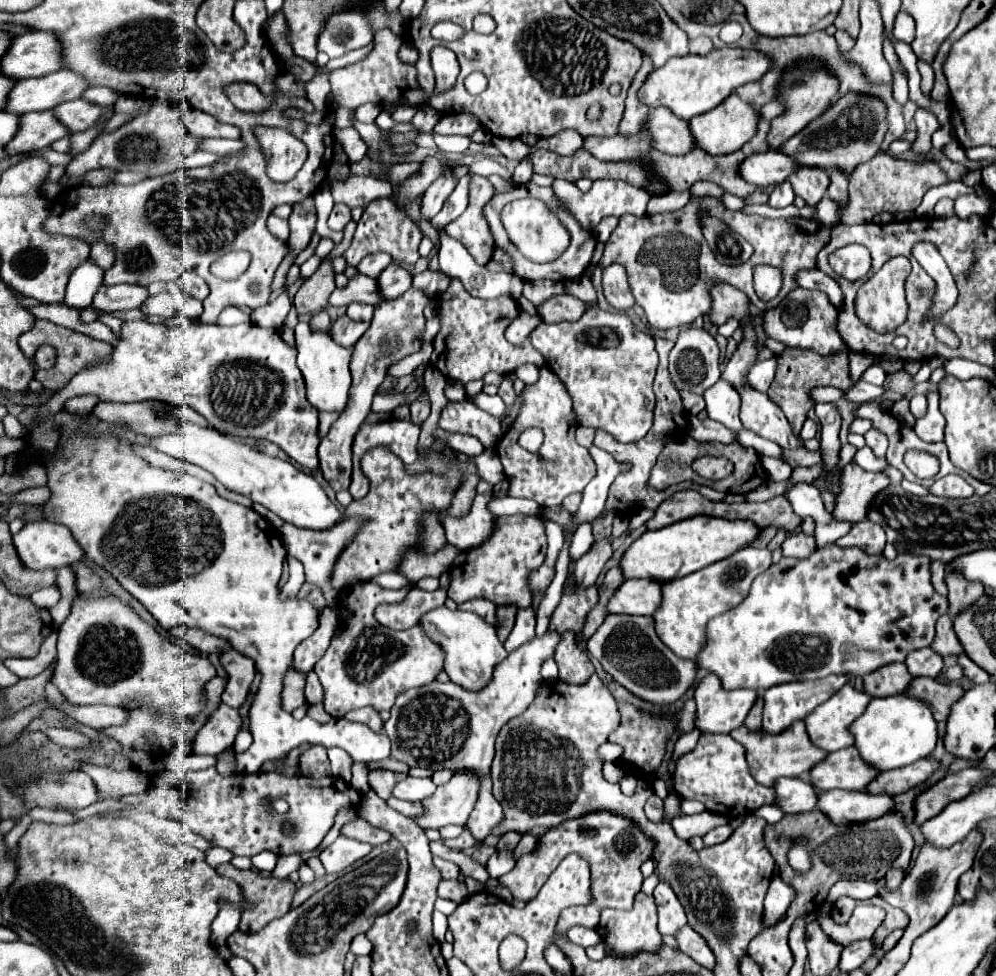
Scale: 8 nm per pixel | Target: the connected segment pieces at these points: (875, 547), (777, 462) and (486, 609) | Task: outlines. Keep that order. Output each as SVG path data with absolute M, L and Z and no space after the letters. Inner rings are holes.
M861 521L861 523L855 523L853 529L837 541L837 545L861 547L863 551L867 551L871 555L879 555L879 553L883 553L883 547L885 547L885 531L881 527L877 527L875 523Z
M761 456L761 464L770 481L780 482L789 479L792 467L784 460Z
M471 599L471 601L465 601L463 605L459 605L461 611L473 611L477 613L479 617L483 617L487 623L493 625L493 617L495 617L495 609L493 609L493 603L489 603L487 599Z

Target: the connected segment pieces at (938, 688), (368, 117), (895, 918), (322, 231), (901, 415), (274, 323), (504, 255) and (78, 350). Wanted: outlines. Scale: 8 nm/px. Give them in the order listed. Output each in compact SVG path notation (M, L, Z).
M917 677L913 679L911 687L907 689L907 695L925 699L925 703L931 707L935 721L939 727L945 727L945 719L949 717L949 707L963 695L965 691L957 683L941 683L937 679L929 677Z
M361 105L361 107L357 109L355 117L357 117L361 123L373 123L379 113L381 113L381 107L379 107L379 105Z
M873 897L873 899L867 899L865 903L873 903L873 905L879 905L887 911L887 917L883 921L883 925L877 929L873 941L875 943L883 943L883 939L893 931L893 929L905 929L909 925L909 917L901 911L901 909L895 909L895 907L889 907L889 903L885 903L881 897Z
M323 183L323 185L315 191L313 199L315 199L315 207L317 207L317 227L315 227L317 233L319 233L321 237L327 237L327 235L329 235L335 243L339 243L339 241L343 239L343 233L335 233L335 231L331 231L331 229L327 227L329 213L331 213L331 209L333 209L333 205L335 205L333 195L331 195L331 191L329 191L329 185Z
M909 399L897 401L897 403L893 405L893 409L891 409L891 415L893 415L897 421L901 421L903 425L907 425L907 427L913 427L913 423L915 423L915 417L909 413Z
M283 291L275 301L267 303L265 307L261 309L255 309L251 313L251 319L253 323L257 323L259 327L271 327L271 329L281 329L283 327L283 321L287 317L291 309L291 299L287 295L287 291Z
M493 247L493 255L491 255L491 261L497 261L497 263L501 263L501 267L503 267L503 271L505 273L511 273L511 275L515 275L515 271L513 271L513 261L511 261L511 255L507 253L507 251L503 251L501 247Z
M37 319L35 325L33 325L33 329L27 331L27 333L23 333L23 335L19 337L19 347L21 347L21 351L23 351L23 355L25 355L27 359L33 359L33 355L35 355L35 351L37 351L39 345L51 345L51 347L57 349L57 363L55 363L53 369L49 369L49 371L35 369L35 379L41 381L43 387L49 389L49 391L61 391L61 389L69 383L69 379L71 379L73 375L77 375L79 371L83 371L83 369L87 369L87 367L91 367L91 365L95 365L95 363L107 359L107 355L113 353L113 347L111 347L109 343L97 341L97 339L93 339L93 337L89 337L89 335L77 333L77 331L73 331L73 329L55 325L55 323L45 321L45 319Z

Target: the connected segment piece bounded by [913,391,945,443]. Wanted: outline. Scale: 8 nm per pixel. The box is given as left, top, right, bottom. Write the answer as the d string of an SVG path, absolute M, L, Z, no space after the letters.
M929 391L927 399L929 399L927 413L925 413L925 417L917 419L913 429L923 441L939 443L939 441L943 441L943 429L945 429L945 417L939 411L939 393Z

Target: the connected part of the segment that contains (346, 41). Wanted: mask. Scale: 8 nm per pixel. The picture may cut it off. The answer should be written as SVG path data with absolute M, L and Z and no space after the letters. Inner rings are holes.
M343 11L327 21L327 27L319 35L317 49L329 53L329 57L341 57L353 49L359 49L373 41L373 31L363 11Z

